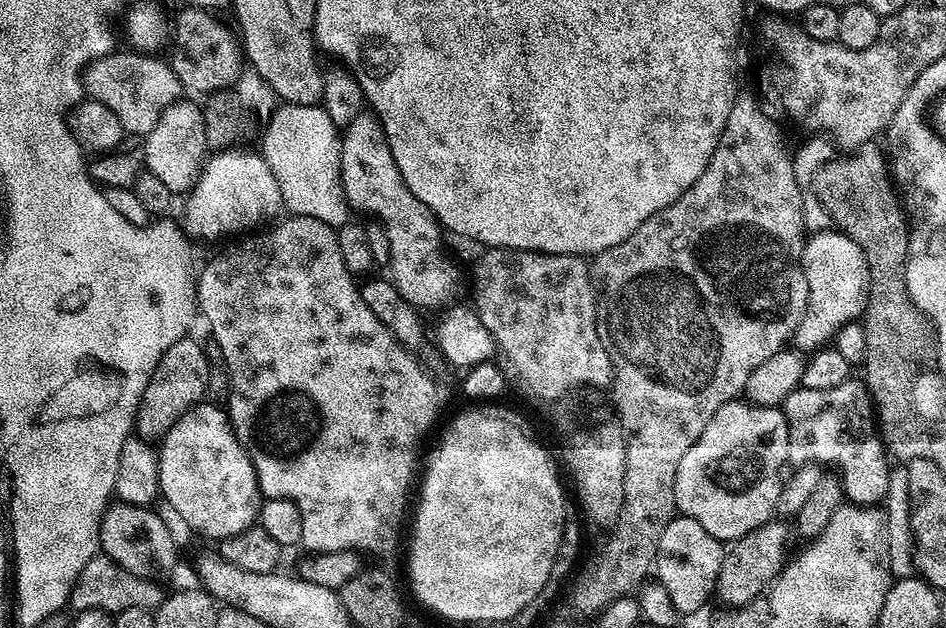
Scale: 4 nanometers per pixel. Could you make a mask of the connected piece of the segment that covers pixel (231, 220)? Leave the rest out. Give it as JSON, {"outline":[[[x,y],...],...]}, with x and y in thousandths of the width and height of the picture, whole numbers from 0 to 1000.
{"outline":[[[242,232],[221,247],[215,258],[207,293],[198,307],[192,361],[204,384],[228,382],[232,376],[248,377],[297,342],[295,338],[298,338],[300,317],[294,303],[294,283],[290,283],[274,240],[261,242],[254,234]]]}

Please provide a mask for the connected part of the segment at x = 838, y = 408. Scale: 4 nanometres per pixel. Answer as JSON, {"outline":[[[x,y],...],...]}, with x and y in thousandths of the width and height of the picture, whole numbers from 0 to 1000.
{"outline":[[[899,602],[881,619],[856,621],[846,615],[831,632],[827,645],[832,667],[834,737],[839,742],[882,739],[886,744],[884,748],[895,798],[909,807],[926,806],[933,798],[939,785],[943,747],[919,653],[916,613],[907,602]]]}

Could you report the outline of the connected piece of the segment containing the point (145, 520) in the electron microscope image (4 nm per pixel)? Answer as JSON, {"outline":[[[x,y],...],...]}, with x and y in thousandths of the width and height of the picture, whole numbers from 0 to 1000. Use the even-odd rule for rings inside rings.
{"outline":[[[115,803],[106,826],[105,877],[115,885],[129,908],[137,908],[137,914],[146,914],[146,920],[173,927],[173,922],[186,904],[186,860],[178,842],[178,834],[161,815],[160,807],[148,803]]]}

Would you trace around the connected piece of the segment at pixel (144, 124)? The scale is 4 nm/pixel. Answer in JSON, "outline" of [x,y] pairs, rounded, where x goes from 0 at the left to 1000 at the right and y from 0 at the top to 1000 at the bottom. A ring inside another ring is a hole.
{"outline":[[[121,80],[114,89],[105,89],[97,97],[87,116],[89,139],[96,158],[116,169],[116,175],[125,182],[132,212],[152,220],[163,207],[172,178],[191,158],[192,142],[177,94],[168,96],[168,88],[147,80],[127,81]]]}

